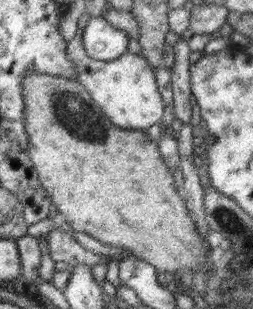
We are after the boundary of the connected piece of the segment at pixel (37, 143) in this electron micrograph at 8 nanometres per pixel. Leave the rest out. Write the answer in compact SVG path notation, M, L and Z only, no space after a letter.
M30 70L30 72L24 74L22 88L24 106L21 120L24 123L26 134L29 138L27 142L27 153L38 173L41 185L46 189L50 200L54 203L57 213L63 215L66 222L68 222L74 230L85 232L92 236L92 238L108 244L108 246L118 246L118 248L130 250L133 254L132 258L152 264L154 268L157 268L158 272L175 272L179 276L186 270L192 270L194 275L196 273L202 273L203 275L208 274L208 272L202 272L202 270L204 270L204 266L206 266L206 268L212 266L209 257L213 248L210 247L208 242L205 242L203 236L201 236L194 226L190 212L188 211L188 206L185 205L185 200L181 197L180 191L176 191L176 187L174 187L172 171L164 164L159 146L154 144L146 132L132 129L124 130L111 124L109 118L104 114L104 111L96 104L96 101L78 80L68 80L68 78L48 76L48 74L36 74L34 70Z

